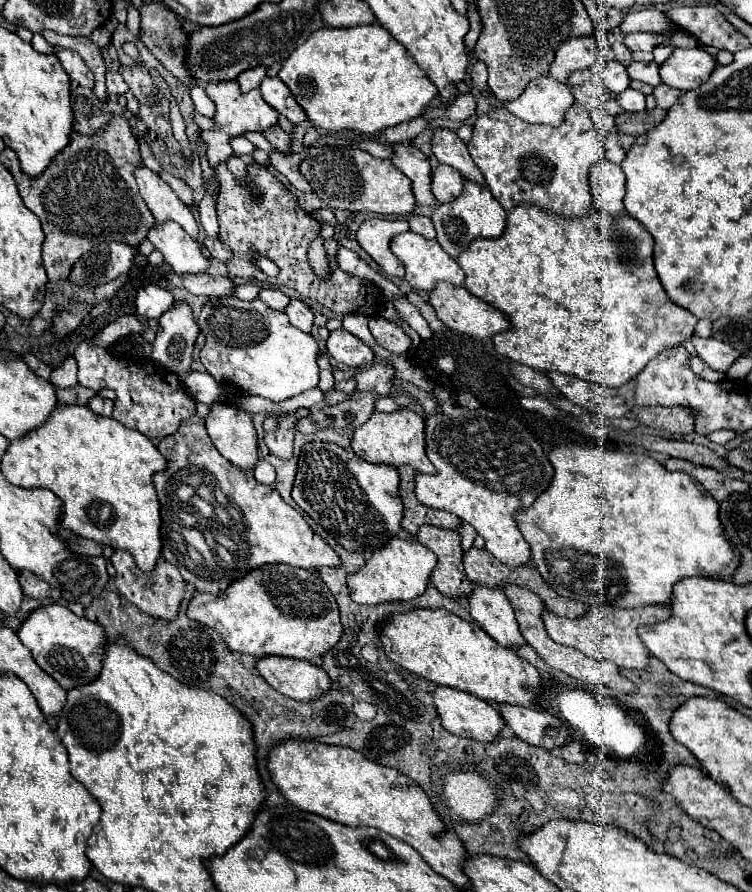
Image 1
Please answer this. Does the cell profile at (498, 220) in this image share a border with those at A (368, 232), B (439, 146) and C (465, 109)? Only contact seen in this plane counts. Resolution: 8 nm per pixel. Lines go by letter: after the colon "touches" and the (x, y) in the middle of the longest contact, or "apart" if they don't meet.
A: apart
B: touches (474, 182)
C: apart

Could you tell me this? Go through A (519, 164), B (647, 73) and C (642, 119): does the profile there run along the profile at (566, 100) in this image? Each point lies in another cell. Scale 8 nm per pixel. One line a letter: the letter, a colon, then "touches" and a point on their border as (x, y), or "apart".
A: touches (538, 123)
B: apart
C: apart

